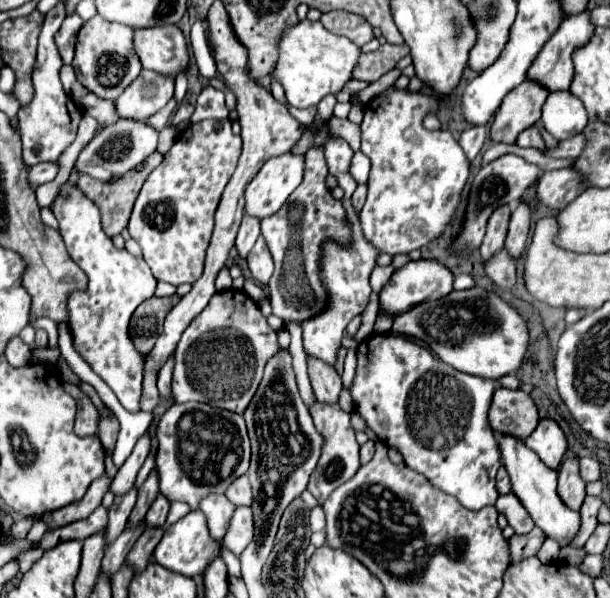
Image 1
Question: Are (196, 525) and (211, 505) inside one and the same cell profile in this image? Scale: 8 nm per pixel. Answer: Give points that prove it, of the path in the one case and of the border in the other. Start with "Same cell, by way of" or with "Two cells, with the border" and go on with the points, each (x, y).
Two cells, with the border (199, 509), (204, 513), (204, 516), (206, 516), (210, 536), (216, 542), (218, 542), (221, 550)

